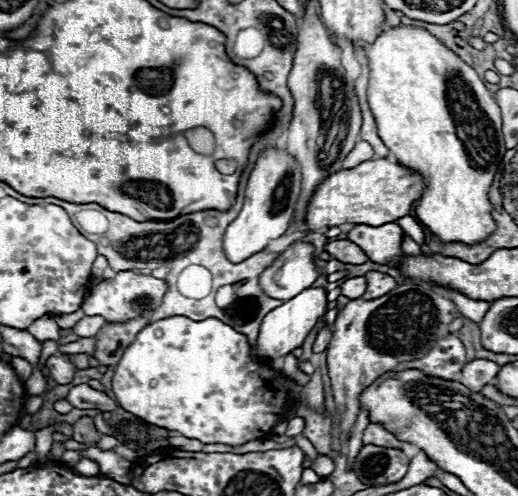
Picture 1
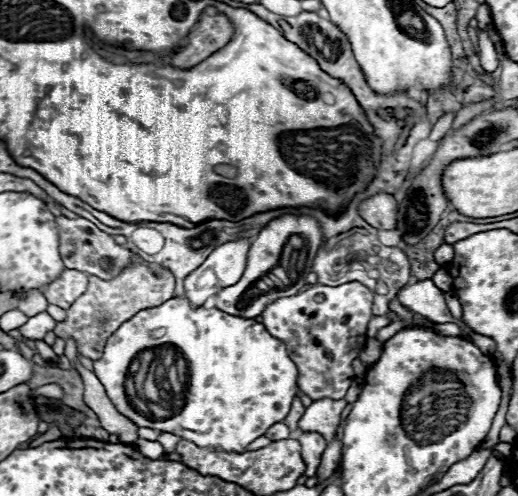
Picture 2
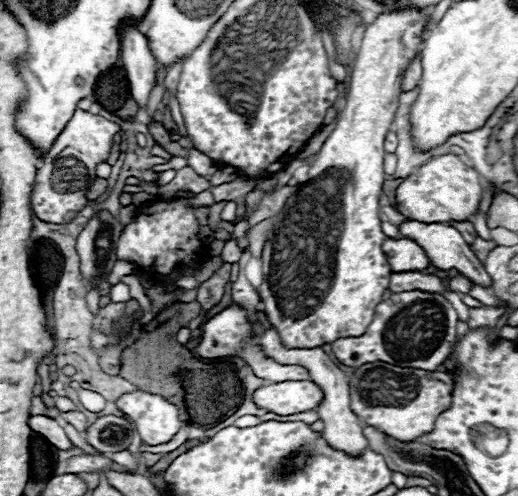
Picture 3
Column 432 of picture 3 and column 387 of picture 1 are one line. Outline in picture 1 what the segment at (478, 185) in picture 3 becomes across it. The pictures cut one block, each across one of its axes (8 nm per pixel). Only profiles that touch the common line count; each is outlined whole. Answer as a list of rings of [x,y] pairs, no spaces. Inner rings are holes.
[[[376,158],[366,160],[352,170],[340,170],[324,180],[306,212],[308,230],[316,230],[322,226],[340,226],[340,224],[388,224],[406,216],[414,202],[422,198],[426,190],[426,180],[422,174],[412,168],[402,166],[392,158]]]

